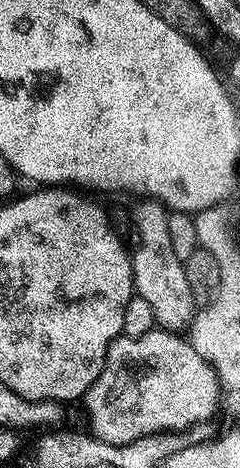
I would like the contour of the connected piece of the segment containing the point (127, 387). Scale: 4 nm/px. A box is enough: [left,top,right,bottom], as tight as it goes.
[84,329,220,446]

